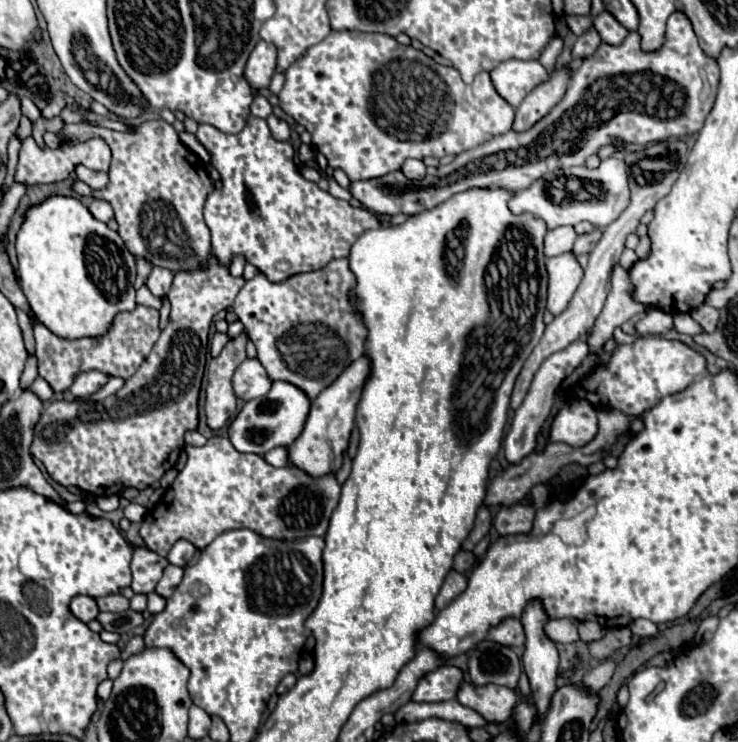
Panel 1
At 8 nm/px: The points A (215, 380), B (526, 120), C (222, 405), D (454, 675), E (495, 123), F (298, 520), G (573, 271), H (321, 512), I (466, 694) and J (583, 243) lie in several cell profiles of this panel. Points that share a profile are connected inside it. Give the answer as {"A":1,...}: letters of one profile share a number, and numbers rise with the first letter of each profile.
{"A":1,"B":2,"C":1,"D":3,"E":4,"F":5,"G":6,"H":5,"I":7,"J":8}

